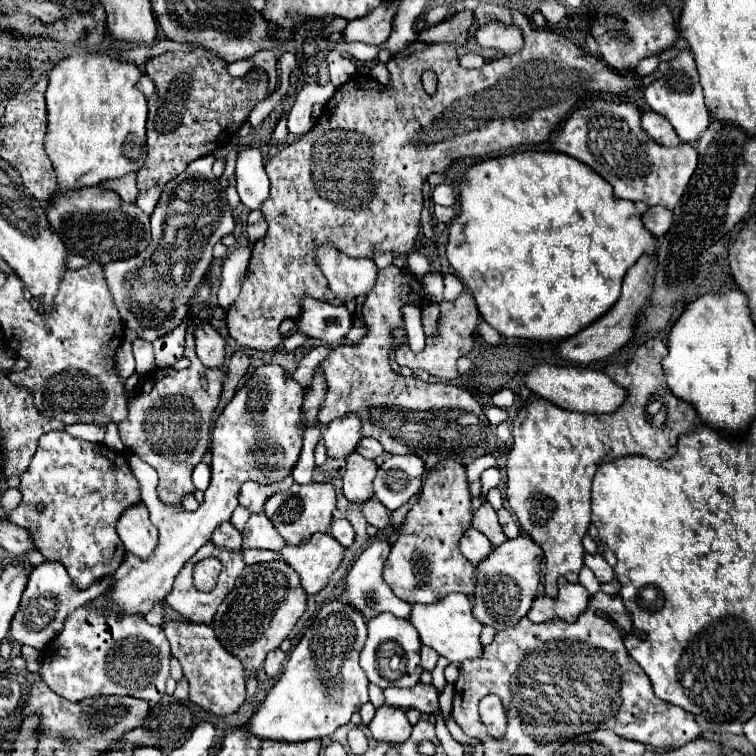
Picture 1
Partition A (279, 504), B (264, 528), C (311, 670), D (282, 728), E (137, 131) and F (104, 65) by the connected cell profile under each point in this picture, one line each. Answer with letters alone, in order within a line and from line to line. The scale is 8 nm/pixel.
A
B
C D
E F

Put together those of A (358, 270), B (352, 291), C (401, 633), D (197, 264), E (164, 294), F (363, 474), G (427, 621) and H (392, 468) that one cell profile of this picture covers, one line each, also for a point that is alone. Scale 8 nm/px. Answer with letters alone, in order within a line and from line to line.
A B
C
D E
F
G
H

